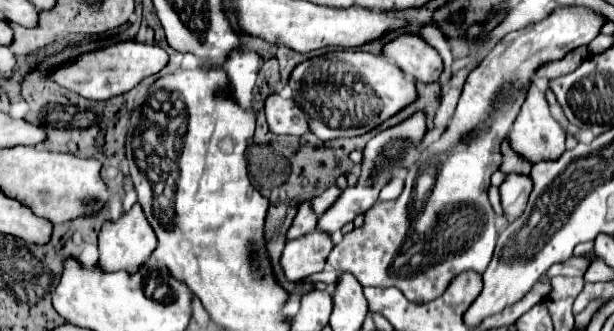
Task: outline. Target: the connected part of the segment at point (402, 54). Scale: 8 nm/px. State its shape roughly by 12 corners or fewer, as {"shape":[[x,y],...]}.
{"shape":[[404,32],[384,46],[390,62],[420,82],[436,82],[440,54]]}

